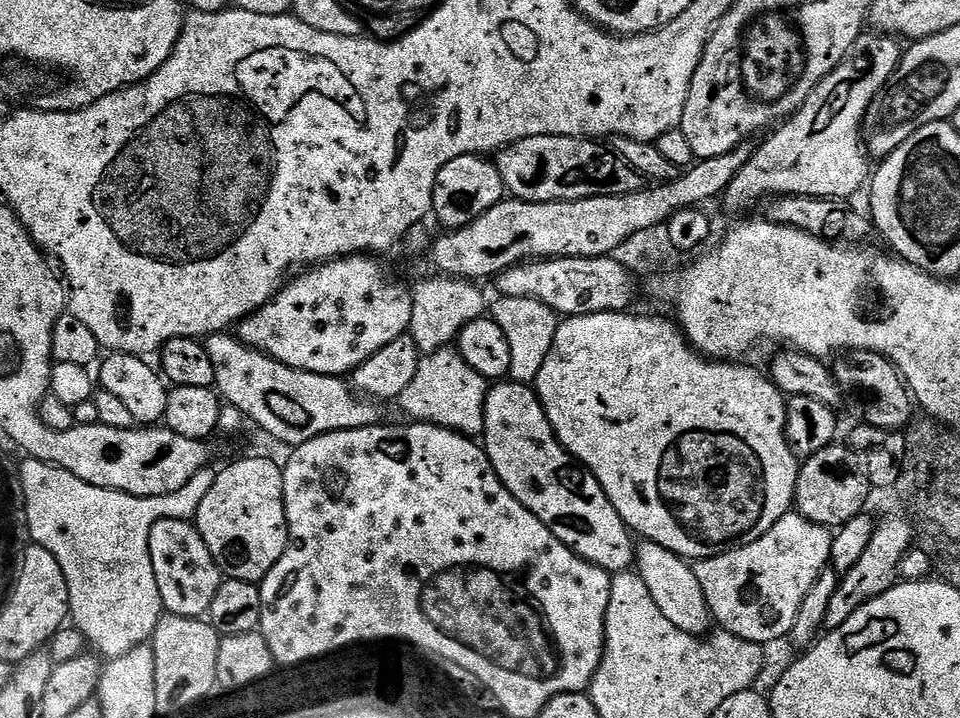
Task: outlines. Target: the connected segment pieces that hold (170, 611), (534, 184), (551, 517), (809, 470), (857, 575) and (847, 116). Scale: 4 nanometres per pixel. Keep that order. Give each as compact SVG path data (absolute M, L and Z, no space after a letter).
M187 520L158 522L154 530L150 530L150 562L154 562L154 579L158 582L158 594L162 594L162 606L167 615L195 620L207 617L210 602L214 602L214 594L218 594L222 573L195 523Z
M535 136L522 138L522 142L514 142L508 148L502 148L495 153L494 163L500 171L500 177L505 189L515 199L526 202L566 202L581 200L595 196L621 196L641 192L646 186L644 177L631 166L621 160L611 147L603 148L603 143L582 136Z
M511 378L493 383L486 394L484 416L482 447L506 490L510 490L510 494L514 494L514 498L522 502L530 514L537 516L576 556L613 574L629 571L635 565L638 547L632 529L622 522L618 510L614 510L610 498L606 498L606 490L602 490L598 478L594 478L594 474L558 442L535 387L518 384Z
M833 442L830 447L818 450L818 454L807 457L801 463L794 508L810 522L836 530L865 511L864 503L873 492L872 477L860 453L843 443Z
M892 516L881 524L879 521L873 527L870 546L866 546L862 558L858 558L858 566L841 575L838 590L834 590L830 606L826 606L825 629L831 630L842 626L842 622L846 622L850 614L857 612L866 602L886 594L886 590L890 590L893 584L897 583L902 558L914 544L913 525L904 516L903 518Z
M869 34L861 35L857 40L856 45L853 46L850 55L842 61L838 67L833 70L832 73L820 83L814 91L810 94L810 98L806 98L806 102L797 110L792 116L787 117L771 133L772 137L763 145L762 143L757 147L756 152L750 158L750 162L746 162L746 166L742 166L742 170L738 174L738 178L734 178L734 182L730 182L728 191L724 193L722 200L726 202L734 211L740 212L743 208L748 208L752 203L763 201L765 198L771 198L773 196L809 196L810 198L818 198L819 200L839 200L841 202L847 201L847 196L852 196L860 187L867 185L870 180L870 168L868 172L868 163L870 163L869 157L866 155L865 145L862 143L862 129L864 127L864 119L866 114L870 110L873 100L877 99L883 93L884 89L888 86L888 81L892 79L893 74L896 72L896 67L900 64L900 58L902 55L902 47L900 48L901 41L893 38L887 34Z

